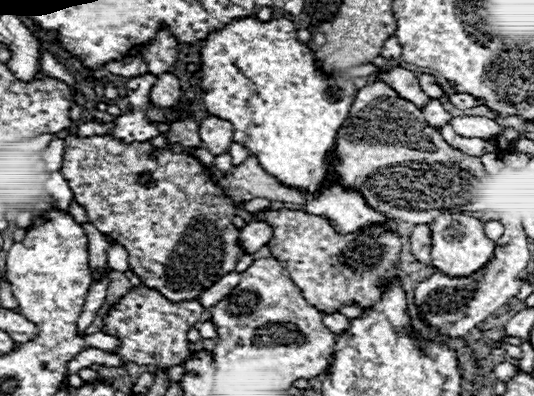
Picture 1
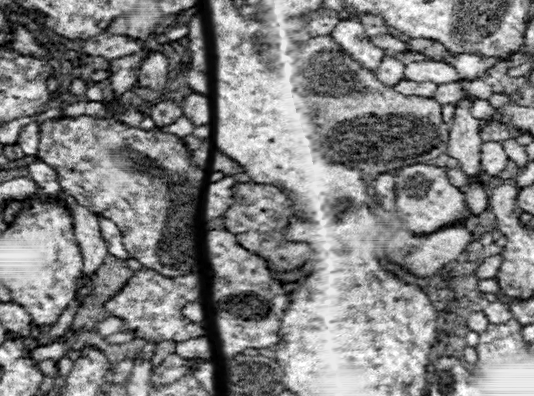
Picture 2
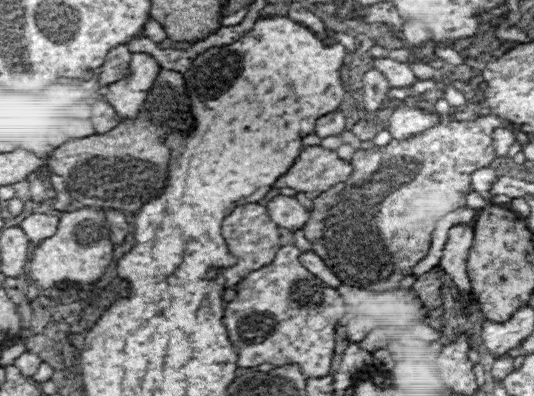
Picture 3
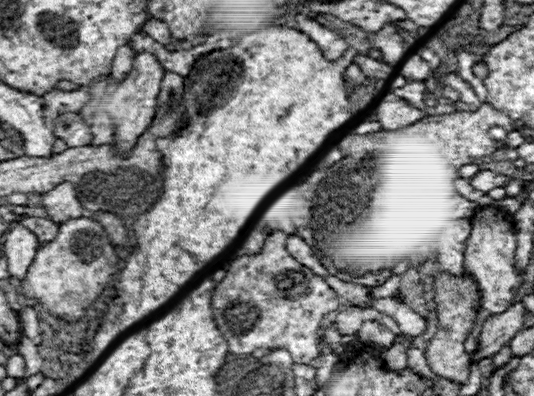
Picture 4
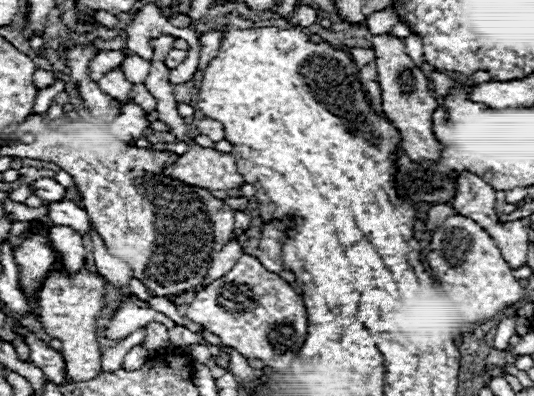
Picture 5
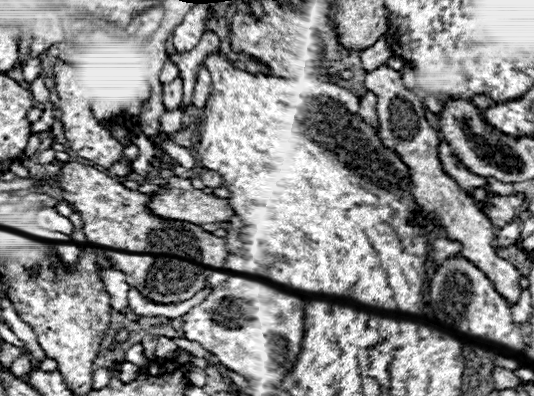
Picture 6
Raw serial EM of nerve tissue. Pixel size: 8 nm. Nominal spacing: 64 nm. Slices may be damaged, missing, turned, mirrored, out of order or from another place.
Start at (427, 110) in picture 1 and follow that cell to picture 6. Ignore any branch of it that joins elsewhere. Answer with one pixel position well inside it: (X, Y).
(466, 180)

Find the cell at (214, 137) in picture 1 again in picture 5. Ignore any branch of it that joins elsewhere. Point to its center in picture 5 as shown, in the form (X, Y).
(215, 131)

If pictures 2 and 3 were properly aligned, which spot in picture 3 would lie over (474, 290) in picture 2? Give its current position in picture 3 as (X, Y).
(46, 335)

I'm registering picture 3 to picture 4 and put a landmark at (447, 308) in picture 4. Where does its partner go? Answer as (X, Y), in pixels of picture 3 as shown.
(454, 316)

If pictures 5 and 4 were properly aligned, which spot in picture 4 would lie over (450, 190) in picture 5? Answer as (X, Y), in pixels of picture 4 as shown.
(89, 196)

